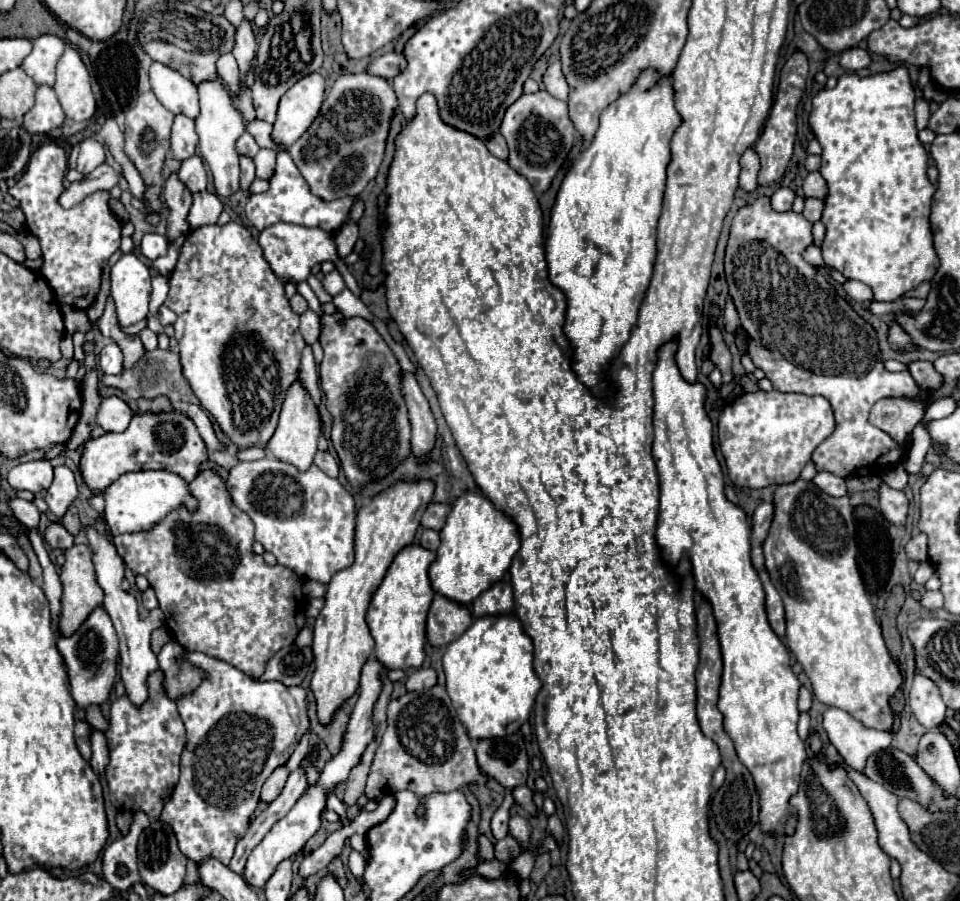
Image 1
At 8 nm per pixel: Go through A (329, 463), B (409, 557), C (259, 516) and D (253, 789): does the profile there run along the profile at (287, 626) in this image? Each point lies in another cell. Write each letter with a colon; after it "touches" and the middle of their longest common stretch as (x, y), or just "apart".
A: apart
B: apart
C: touches (241, 510)
D: touches (223, 661)

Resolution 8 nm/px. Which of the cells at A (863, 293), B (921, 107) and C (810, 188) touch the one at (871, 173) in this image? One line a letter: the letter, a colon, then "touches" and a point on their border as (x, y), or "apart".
A: touches (864, 284)
B: touches (915, 114)
C: touches (826, 183)

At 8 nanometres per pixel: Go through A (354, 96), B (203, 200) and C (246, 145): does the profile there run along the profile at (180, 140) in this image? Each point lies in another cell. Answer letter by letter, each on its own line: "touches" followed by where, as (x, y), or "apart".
A: apart
B: apart
C: apart

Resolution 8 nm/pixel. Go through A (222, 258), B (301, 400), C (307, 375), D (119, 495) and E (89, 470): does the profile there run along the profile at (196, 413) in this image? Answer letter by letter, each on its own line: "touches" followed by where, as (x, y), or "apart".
A: touches (207, 412)
B: apart
C: apart
D: apart
E: touches (196, 429)

